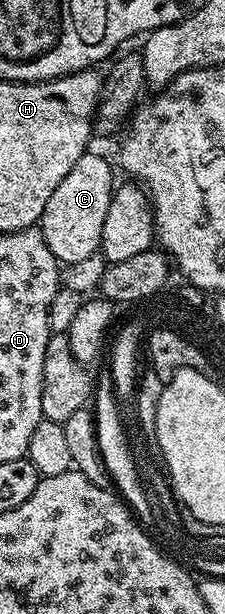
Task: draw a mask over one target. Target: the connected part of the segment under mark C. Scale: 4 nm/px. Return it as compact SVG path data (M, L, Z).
M88 153L69 169L61 185L53 189L53 197L45 204L45 213L38 221L37 230L45 237L49 253L61 265L85 261L85 257L99 251L101 229L105 229L105 213L109 213L111 192L117 186L117 178L111 167L99 155Z

